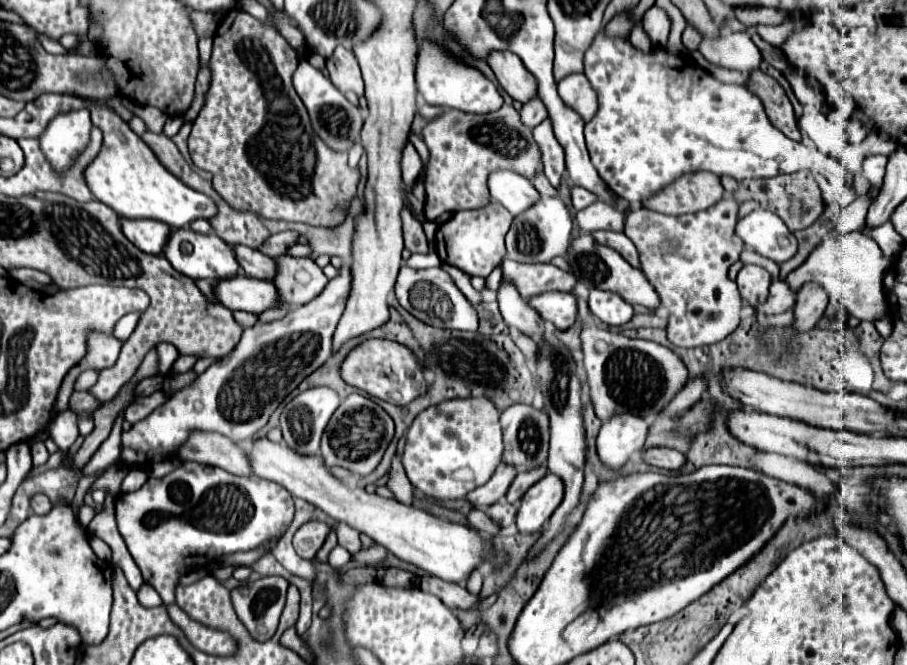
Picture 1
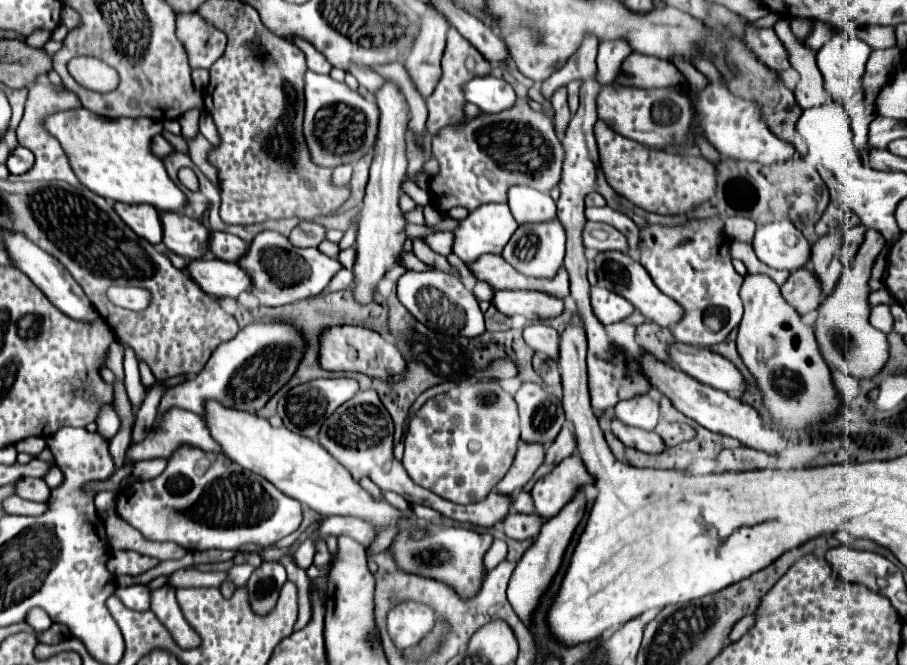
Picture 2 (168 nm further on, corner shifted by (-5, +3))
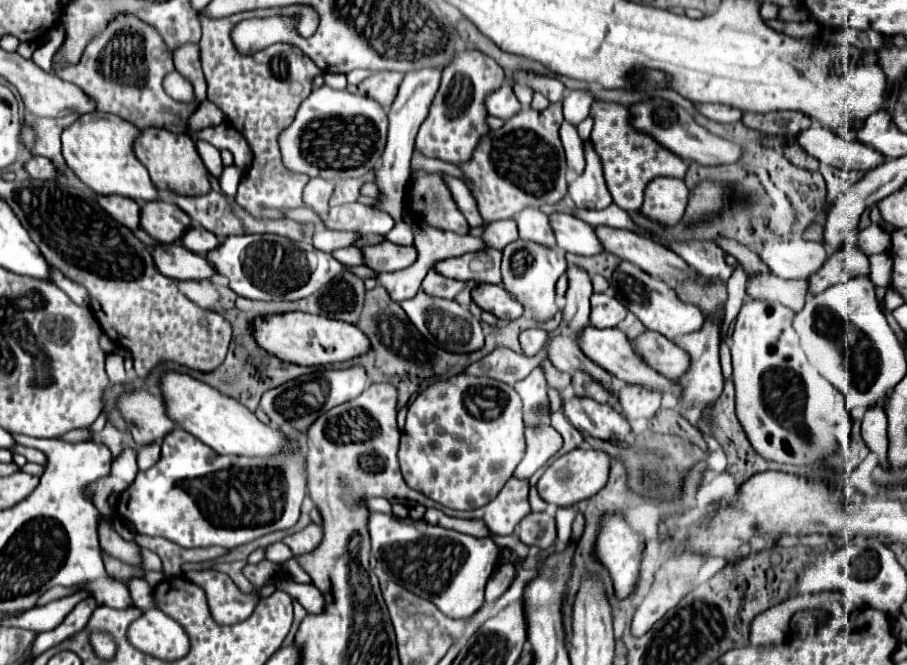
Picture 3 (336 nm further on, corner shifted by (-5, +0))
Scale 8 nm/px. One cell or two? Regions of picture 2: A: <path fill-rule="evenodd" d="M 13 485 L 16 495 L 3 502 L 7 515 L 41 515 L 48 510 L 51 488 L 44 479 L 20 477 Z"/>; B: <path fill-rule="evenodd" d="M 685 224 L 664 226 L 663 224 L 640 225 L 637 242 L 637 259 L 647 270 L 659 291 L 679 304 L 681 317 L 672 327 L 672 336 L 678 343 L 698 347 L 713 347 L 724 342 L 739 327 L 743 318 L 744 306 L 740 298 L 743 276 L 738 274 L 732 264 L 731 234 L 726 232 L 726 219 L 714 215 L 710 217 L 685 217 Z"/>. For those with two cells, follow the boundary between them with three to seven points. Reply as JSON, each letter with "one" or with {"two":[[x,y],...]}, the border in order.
{"A":{"two":[[16,495],[37,502],[47,501]]},"B":"one"}

